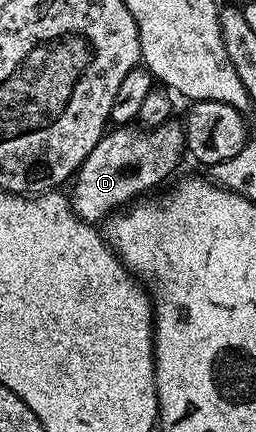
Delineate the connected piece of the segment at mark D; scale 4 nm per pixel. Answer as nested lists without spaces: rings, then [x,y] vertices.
[[[173,118],[163,125],[144,130],[137,126],[117,126],[106,131],[72,177],[73,212],[87,224],[104,221],[116,210],[144,197],[148,188],[163,183],[176,170],[181,155],[184,157],[186,152],[184,127],[178,121],[176,124]]]

